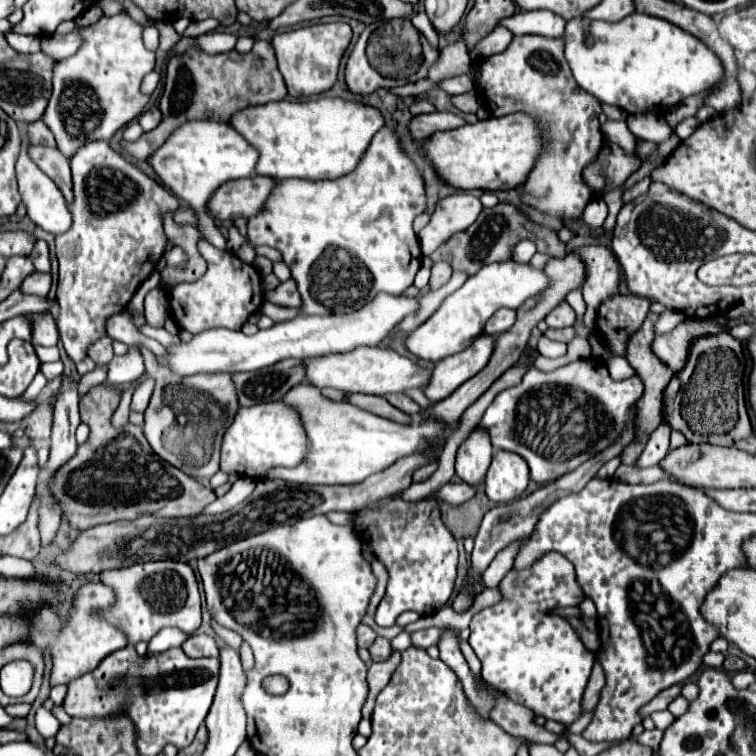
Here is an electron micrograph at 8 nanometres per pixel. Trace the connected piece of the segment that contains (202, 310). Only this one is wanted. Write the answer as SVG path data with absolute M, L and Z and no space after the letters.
M201 239L197 247L199 247L199 253L207 261L207 273L193 283L175 285L169 291L173 319L177 321L179 327L183 327L185 331L193 335L199 331L213 329L213 327L225 327L233 331L241 329L247 317L257 313L265 301L259 273L255 271L253 265L243 263L235 253L219 251L205 239Z

